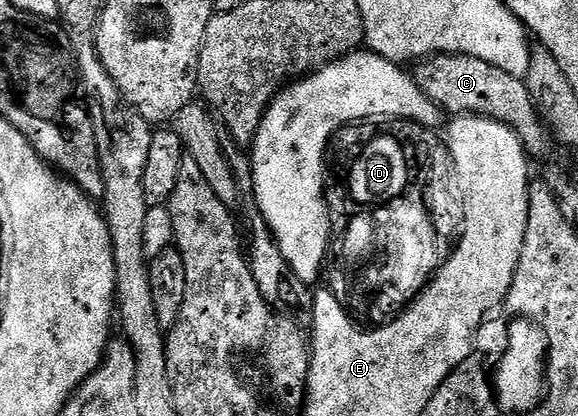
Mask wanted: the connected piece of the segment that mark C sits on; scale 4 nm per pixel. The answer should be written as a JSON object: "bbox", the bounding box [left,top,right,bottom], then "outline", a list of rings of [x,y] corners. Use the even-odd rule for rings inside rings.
{"bbox":[414,52,545,157],"outline":[[[441,52],[420,59],[414,68],[417,86],[421,86],[424,94],[437,107],[442,108],[444,113],[484,116],[501,122],[515,131],[532,157],[542,154],[545,125],[533,106],[533,98],[529,98],[526,79],[513,78],[513,74],[505,74],[505,70],[500,70],[489,62],[481,62],[481,58],[473,58],[460,52]]]}

